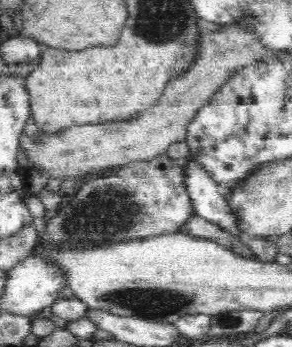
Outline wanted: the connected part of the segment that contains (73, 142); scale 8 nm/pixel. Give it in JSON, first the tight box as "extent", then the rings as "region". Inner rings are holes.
{"extent":[19,25,274,181],"region":[[[220,25],[218,31],[206,31],[201,35],[201,52],[197,53],[197,59],[188,68],[186,73],[178,76],[174,81],[166,84],[158,103],[155,103],[148,110],[142,113],[142,117],[134,121],[112,121],[112,123],[102,123],[102,125],[74,125],[66,131],[60,131],[56,137],[42,137],[40,143],[34,143],[30,137],[26,137],[24,131],[20,137],[19,147],[24,149],[30,157],[30,163],[44,171],[42,175],[48,173],[52,175],[50,179],[64,181],[66,179],[76,179],[78,175],[88,175],[88,171],[98,171],[100,167],[116,167],[116,165],[131,165],[134,162],[150,162],[158,154],[166,154],[169,145],[180,143],[186,139],[187,125],[194,119],[198,109],[202,109],[210,98],[222,84],[226,83],[234,71],[242,66],[252,65],[252,63],[262,63],[264,59],[274,57],[274,50],[267,48],[250,33],[250,28],[242,25]]]}

